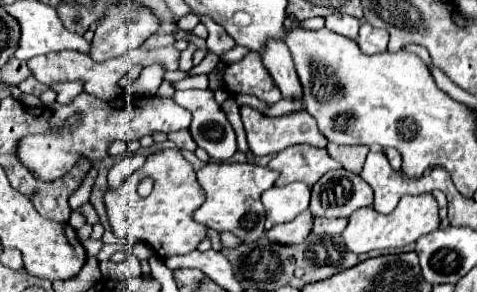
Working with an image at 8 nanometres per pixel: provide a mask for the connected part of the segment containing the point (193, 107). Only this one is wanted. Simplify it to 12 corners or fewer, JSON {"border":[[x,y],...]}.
{"border":[[211,89],[177,91],[191,111],[189,133],[213,161],[237,151],[237,137]]}

